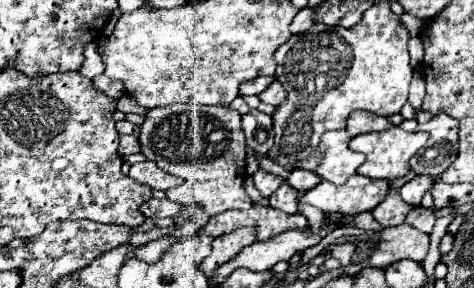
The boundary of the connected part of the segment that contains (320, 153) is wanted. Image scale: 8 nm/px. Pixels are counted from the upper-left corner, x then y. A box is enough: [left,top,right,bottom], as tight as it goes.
[300,129,364,185]

